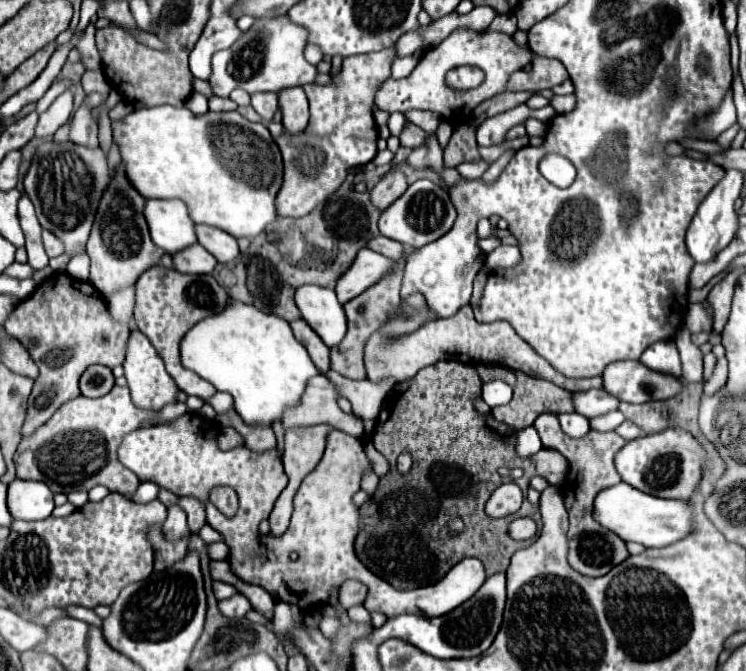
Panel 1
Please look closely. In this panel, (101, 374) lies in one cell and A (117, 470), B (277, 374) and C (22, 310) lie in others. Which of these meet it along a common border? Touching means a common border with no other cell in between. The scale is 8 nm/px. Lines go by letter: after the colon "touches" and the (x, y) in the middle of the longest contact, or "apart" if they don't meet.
A: touches (96, 397)
B: apart
C: touches (86, 369)

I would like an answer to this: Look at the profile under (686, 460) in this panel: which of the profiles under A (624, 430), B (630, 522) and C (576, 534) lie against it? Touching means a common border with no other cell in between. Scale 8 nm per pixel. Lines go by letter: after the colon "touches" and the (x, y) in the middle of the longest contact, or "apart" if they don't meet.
A: touches (635, 437)
B: touches (651, 494)
C: touches (613, 461)

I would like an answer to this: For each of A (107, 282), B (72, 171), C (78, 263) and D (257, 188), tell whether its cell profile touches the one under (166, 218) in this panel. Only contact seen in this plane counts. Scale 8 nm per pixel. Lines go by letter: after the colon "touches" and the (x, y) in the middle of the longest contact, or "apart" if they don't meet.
A: touches (148, 229)
B: apart
C: apart
D: touches (177, 199)

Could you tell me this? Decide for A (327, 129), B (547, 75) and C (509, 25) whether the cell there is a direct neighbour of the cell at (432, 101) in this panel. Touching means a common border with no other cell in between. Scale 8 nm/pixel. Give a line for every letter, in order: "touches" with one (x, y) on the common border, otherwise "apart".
A: touches (376, 90)
B: touches (509, 77)
C: touches (500, 31)

